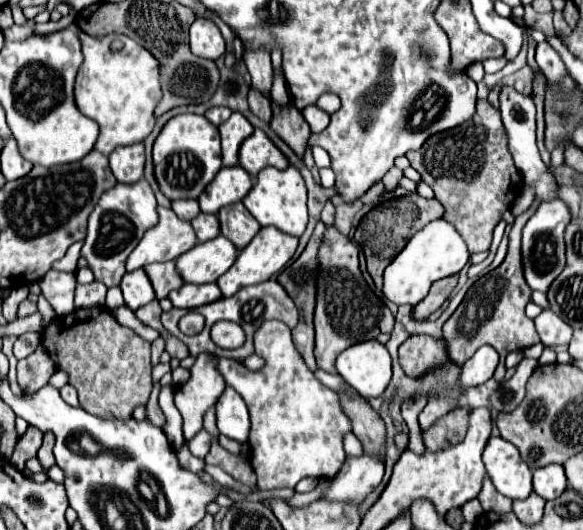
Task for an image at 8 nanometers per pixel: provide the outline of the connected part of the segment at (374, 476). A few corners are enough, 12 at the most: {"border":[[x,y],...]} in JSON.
{"border":[[379,453],[347,457],[325,499],[361,503],[383,479]]}

